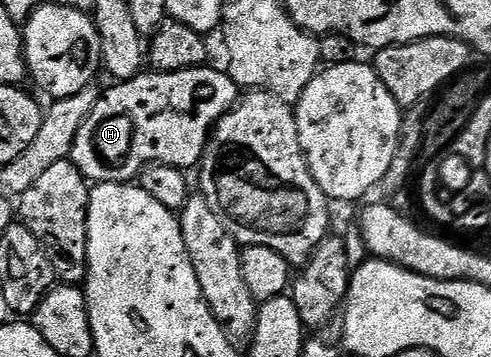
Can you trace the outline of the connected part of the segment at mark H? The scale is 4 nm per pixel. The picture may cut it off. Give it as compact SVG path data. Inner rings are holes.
M213 65L191 67L181 71L149 70L133 79L113 82L112 88L96 100L90 117L82 121L82 129L74 137L72 163L89 184L126 183L135 180L150 163L165 163L181 169L195 168L204 156L212 128L226 112L231 111L241 98L241 88L229 77L227 70Z

